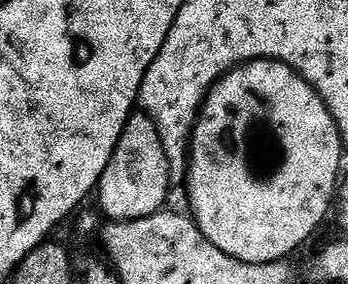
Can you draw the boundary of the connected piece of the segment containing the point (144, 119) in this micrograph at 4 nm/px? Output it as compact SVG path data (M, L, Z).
M133 112L98 187L105 219L129 222L161 213L165 209L164 201L168 198L172 178L174 171L168 163L166 148L154 120L149 114Z

